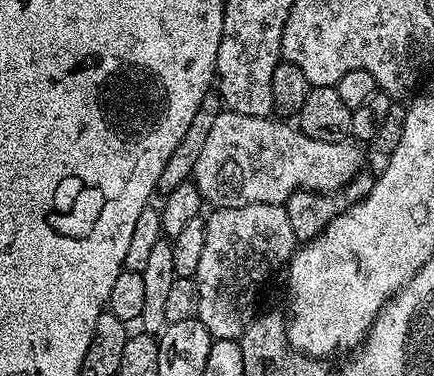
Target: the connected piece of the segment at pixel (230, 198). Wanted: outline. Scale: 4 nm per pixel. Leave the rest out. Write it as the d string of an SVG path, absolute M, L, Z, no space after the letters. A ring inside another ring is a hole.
M228 108L222 109L221 114L215 116L215 124L211 124L211 132L207 135L207 141L203 144L203 152L199 152L199 160L193 169L192 181L195 183L197 189L200 190L202 199L204 199L208 205L210 202L210 207L213 208L220 208L223 206L246 206L247 204L275 204L279 206L285 203L297 190L310 190L314 194L332 194L334 192L344 191L346 189L345 185L347 185L349 181L350 185L350 183L362 173L361 165L365 162L365 154L361 151L364 149L362 149L356 141L324 142L323 140L315 140L311 136L304 134L296 125L288 126L288 124L290 124L288 121L278 120L273 116L267 118L243 116L239 112Z

